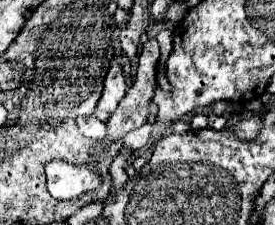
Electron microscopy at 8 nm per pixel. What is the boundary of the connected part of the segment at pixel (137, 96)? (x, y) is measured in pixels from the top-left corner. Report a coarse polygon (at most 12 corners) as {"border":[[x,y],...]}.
{"border":[[159,43],[141,49],[135,83],[109,115],[103,141],[123,141],[147,117],[157,89]]}

